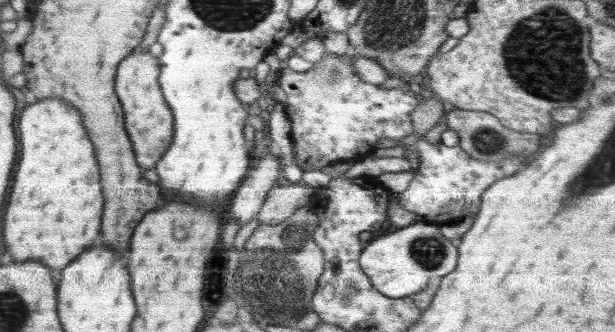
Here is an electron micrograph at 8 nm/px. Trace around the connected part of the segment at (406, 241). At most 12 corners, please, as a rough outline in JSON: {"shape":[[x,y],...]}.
{"shape":[[420,220],[369,241],[359,263],[397,299],[451,273],[458,247]]}

